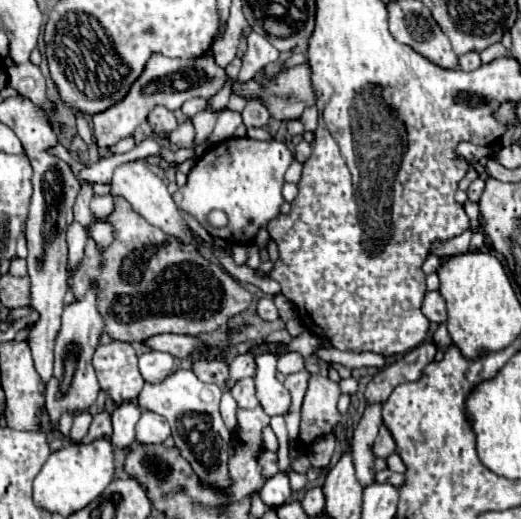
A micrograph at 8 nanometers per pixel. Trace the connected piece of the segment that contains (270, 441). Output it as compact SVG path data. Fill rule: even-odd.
M265 426L265 428L263 428L263 436L261 436L261 448L263 448L263 450L271 450L271 452L277 452L277 448L279 448L277 436L275 436L275 432L271 430L271 426Z

